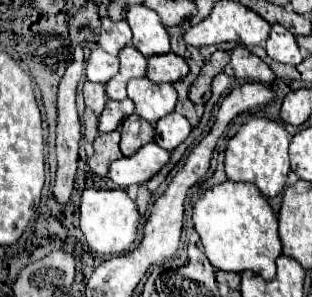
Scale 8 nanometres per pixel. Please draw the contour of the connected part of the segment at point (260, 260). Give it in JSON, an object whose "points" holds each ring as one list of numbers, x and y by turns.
{"points":[[218,183,206,189,192,207,192,223,204,245,204,253,216,269,244,271,250,269,266,281,276,275,276,257,282,253,278,237,278,219,266,197,254,183]]}

